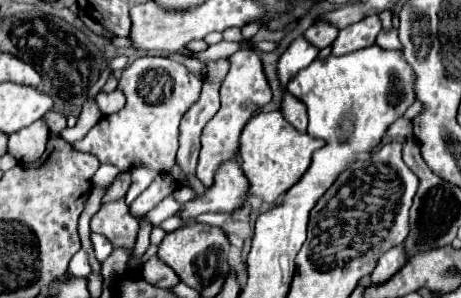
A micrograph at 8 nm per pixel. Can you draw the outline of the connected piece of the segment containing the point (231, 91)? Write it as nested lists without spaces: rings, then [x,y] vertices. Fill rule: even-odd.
[[[241,49],[241,51],[233,53],[229,59],[231,59],[231,69],[221,85],[221,91],[219,91],[221,93],[221,107],[201,133],[201,155],[199,155],[199,163],[197,163],[197,177],[203,181],[205,187],[211,187],[217,167],[227,157],[237,155],[239,133],[241,133],[243,125],[249,121],[249,117],[255,113],[255,109],[259,109],[271,101],[271,89],[267,85],[265,75],[263,75],[263,67],[261,67],[259,57],[251,49]]]

